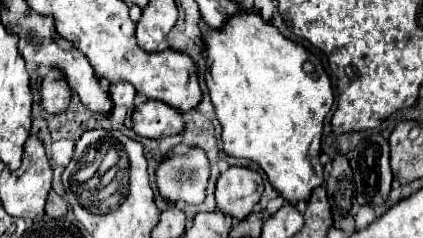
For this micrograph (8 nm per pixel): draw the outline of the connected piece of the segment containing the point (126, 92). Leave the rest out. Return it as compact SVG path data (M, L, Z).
M115 82L115 84L109 84L109 94L111 94L111 100L115 106L127 106L127 108L133 108L133 100L135 100L135 90L129 82Z

